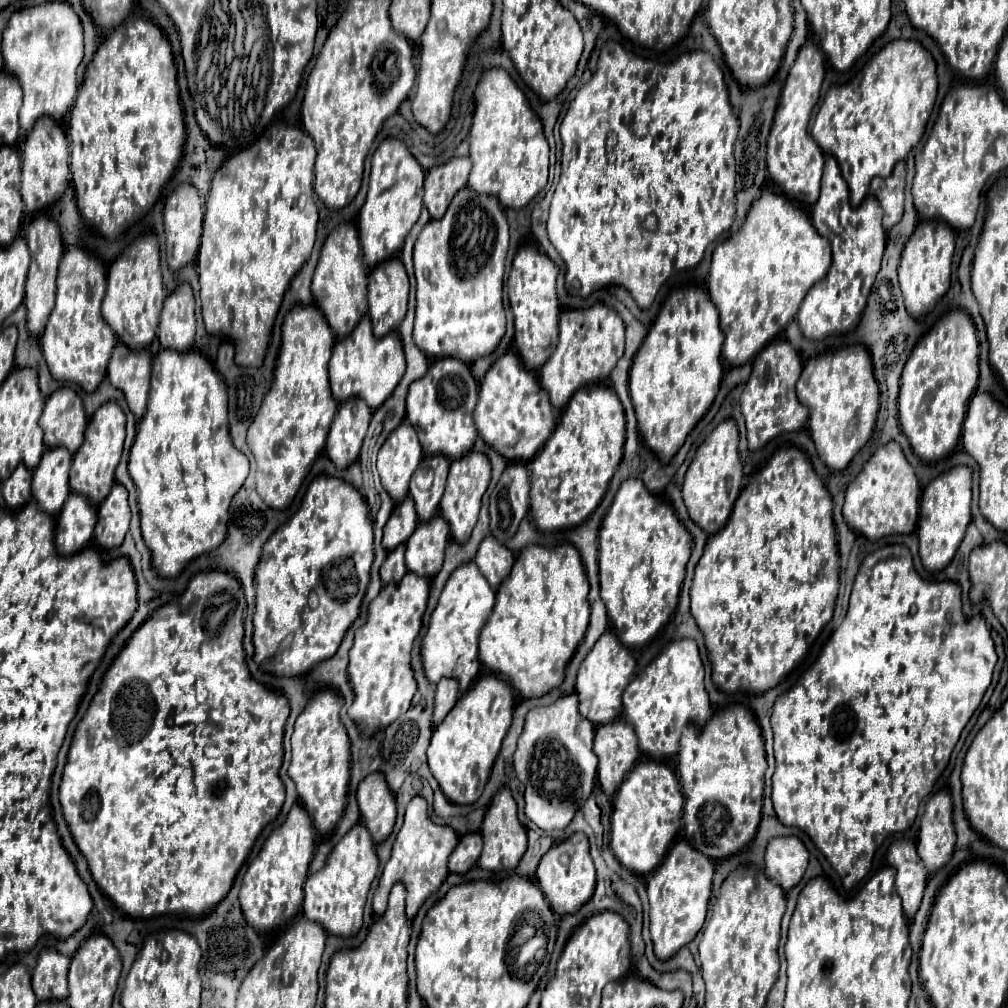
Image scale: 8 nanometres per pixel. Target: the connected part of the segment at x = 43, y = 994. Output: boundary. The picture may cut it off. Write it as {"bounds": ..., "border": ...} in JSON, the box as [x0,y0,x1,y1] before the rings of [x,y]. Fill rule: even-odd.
{"bounds":[32,949,70,1001],"border":[[[44,949],[32,971],[32,989],[38,1001],[56,1001],[68,997],[70,959],[54,949]]]}

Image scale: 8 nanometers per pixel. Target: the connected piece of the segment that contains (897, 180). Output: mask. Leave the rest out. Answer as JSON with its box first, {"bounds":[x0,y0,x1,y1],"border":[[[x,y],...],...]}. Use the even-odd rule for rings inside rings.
{"bounds":[870,161,906,229],"border":[[[900,161],[900,163],[896,163],[890,177],[886,177],[886,179],[876,177],[870,185],[870,195],[874,195],[880,201],[884,229],[894,227],[902,219],[904,177],[906,177],[906,167],[904,167],[904,161]]]}

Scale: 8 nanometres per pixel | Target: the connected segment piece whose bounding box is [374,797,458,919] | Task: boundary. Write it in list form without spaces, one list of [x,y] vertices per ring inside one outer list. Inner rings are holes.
[[[414,797],[408,803],[406,815],[404,815],[404,825],[402,825],[402,829],[394,841],[392,855],[390,855],[384,871],[382,871],[380,885],[374,893],[374,913],[384,915],[392,885],[404,883],[404,887],[408,891],[408,919],[414,919],[420,905],[434,891],[438,891],[438,887],[444,883],[444,879],[448,875],[446,863],[448,863],[450,851],[454,851],[456,843],[458,843],[458,835],[450,827],[442,827],[442,825],[432,823],[428,817],[428,811],[426,811],[426,801],[422,797]]]

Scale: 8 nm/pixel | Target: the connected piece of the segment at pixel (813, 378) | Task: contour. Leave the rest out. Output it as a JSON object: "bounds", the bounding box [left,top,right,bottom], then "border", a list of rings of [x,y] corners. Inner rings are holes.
{"bounds":[796,345,880,471],"border":[[[852,345],[828,355],[822,361],[816,361],[816,357],[808,359],[804,363],[802,377],[796,383],[796,393],[800,395],[800,403],[810,409],[808,431],[816,445],[818,457],[830,471],[844,471],[854,455],[872,437],[876,413],[880,407],[880,389],[872,375],[872,361],[868,359],[868,351],[862,345]],[[854,417],[858,417],[858,427],[848,441],[844,439],[844,429]]]}

